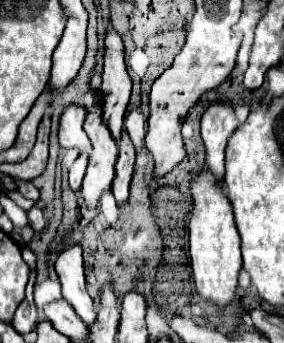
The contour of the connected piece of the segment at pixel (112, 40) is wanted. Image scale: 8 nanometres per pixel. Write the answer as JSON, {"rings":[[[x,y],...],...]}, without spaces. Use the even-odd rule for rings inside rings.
{"rings":[[[112,23],[106,29],[104,39],[104,73],[102,73],[102,93],[104,93],[104,123],[112,131],[114,139],[120,141],[122,119],[130,99],[132,79],[126,71],[124,43],[114,31]]]}

